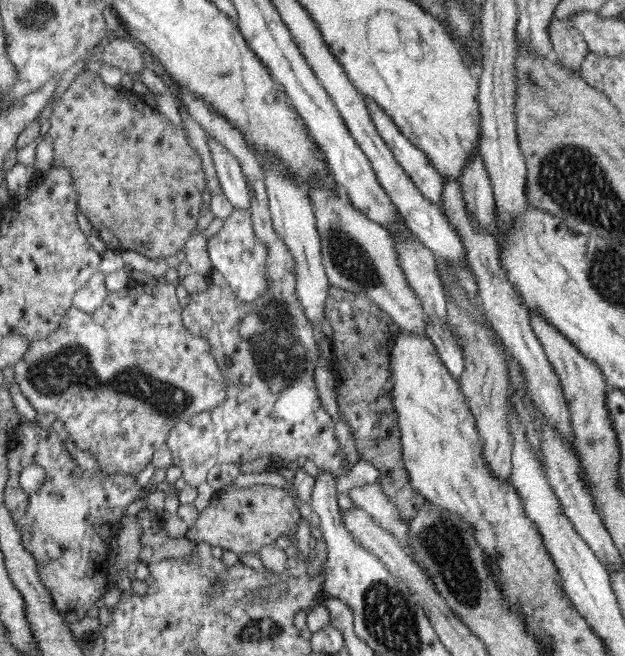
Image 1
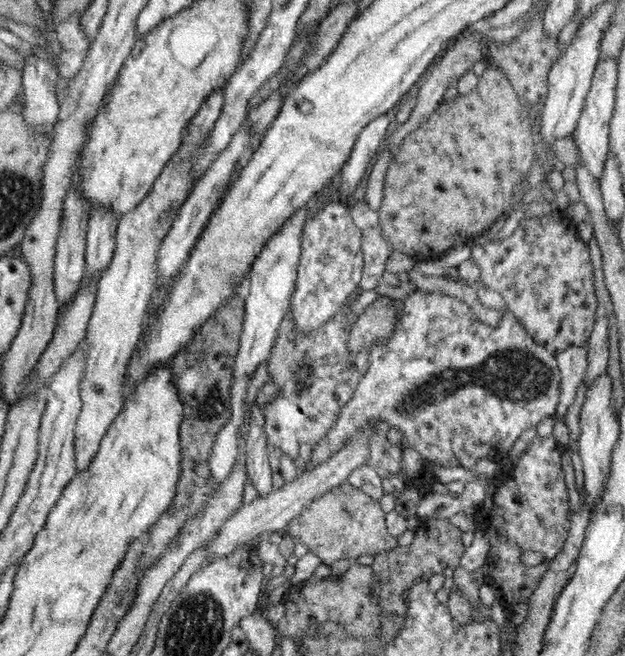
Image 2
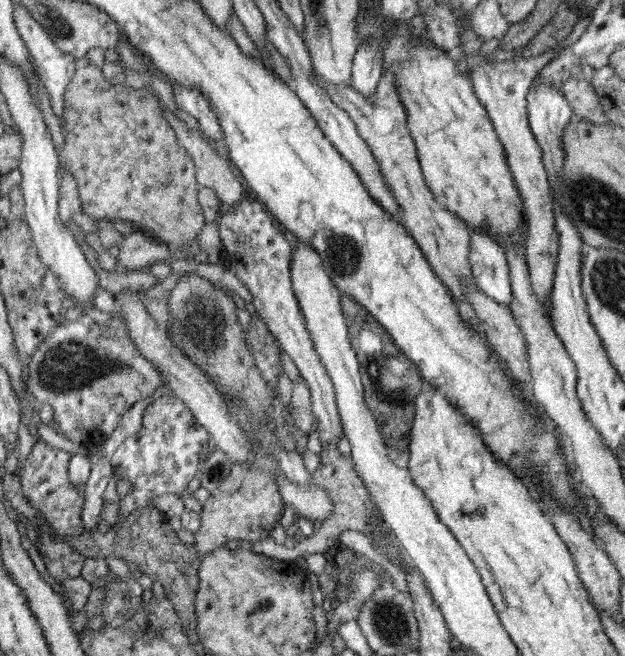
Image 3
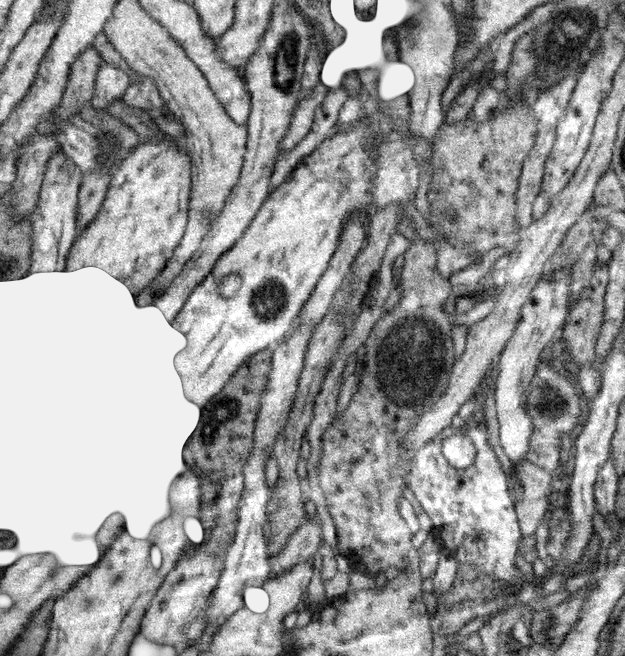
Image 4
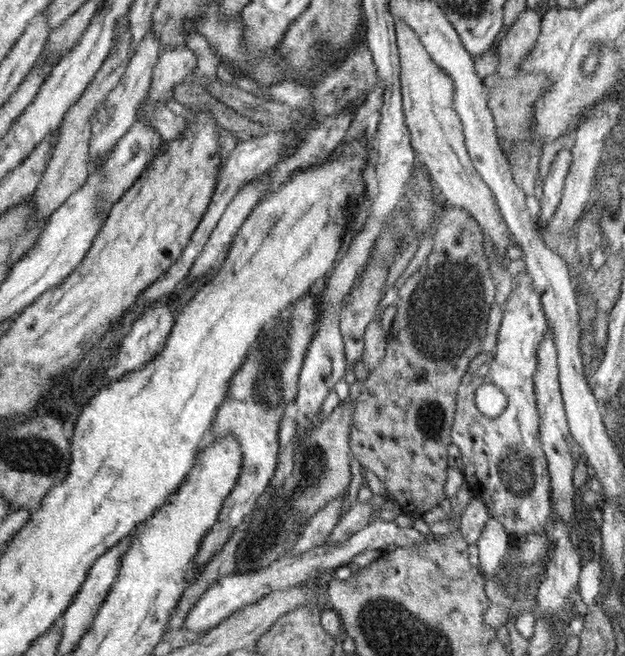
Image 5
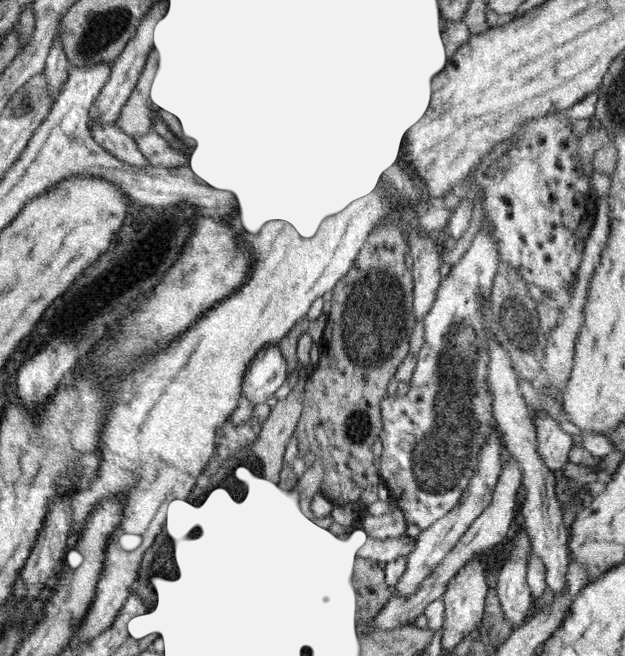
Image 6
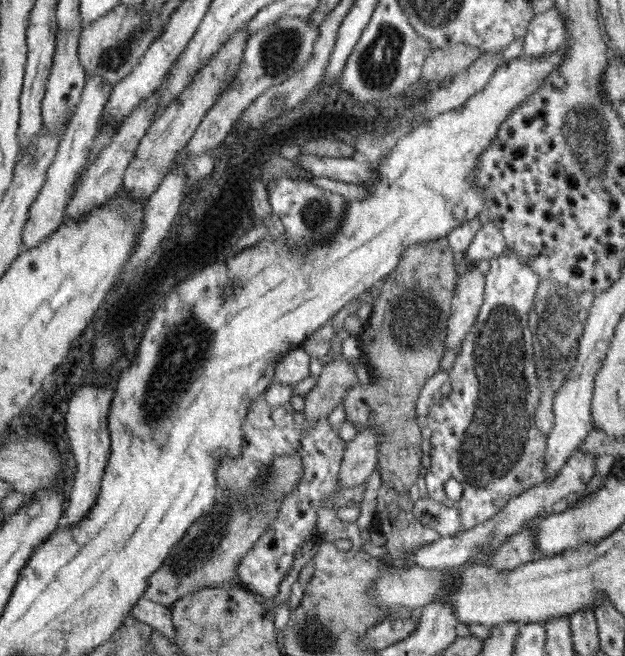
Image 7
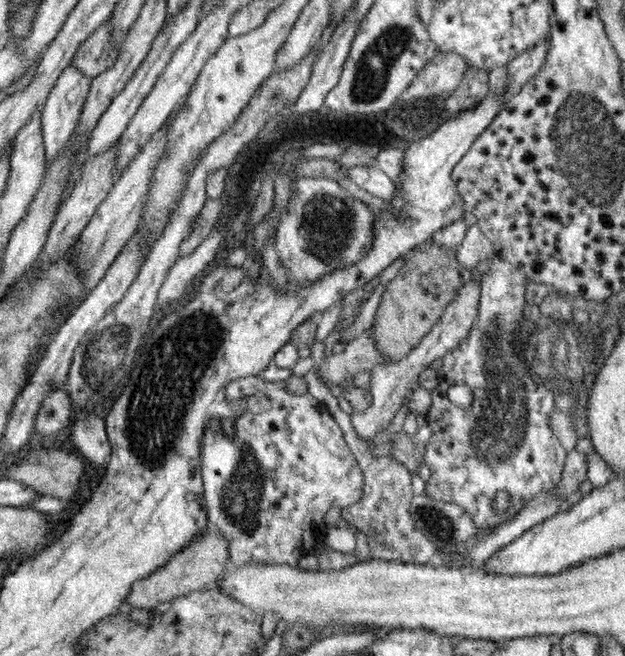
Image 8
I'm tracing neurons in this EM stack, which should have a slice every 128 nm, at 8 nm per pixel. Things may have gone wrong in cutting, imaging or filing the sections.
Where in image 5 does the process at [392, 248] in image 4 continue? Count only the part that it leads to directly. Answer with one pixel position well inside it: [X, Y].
[375, 347]

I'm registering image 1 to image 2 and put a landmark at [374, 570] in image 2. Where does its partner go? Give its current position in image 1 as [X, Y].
[211, 562]

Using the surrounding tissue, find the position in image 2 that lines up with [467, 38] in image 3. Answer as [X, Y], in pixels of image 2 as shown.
[111, 50]

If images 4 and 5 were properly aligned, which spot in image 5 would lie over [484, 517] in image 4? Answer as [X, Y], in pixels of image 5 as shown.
[524, 467]

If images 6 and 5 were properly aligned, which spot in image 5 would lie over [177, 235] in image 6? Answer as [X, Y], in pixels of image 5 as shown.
[242, 229]

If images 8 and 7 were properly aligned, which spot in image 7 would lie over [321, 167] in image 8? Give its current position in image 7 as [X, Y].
[323, 165]

